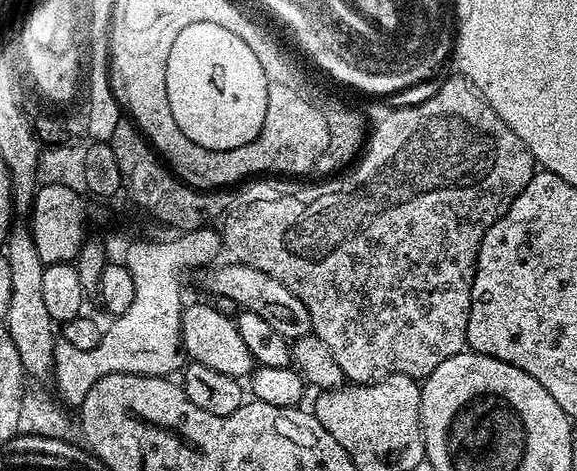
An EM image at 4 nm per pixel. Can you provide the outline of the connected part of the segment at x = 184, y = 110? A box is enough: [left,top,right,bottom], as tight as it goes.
[168,25,269,153]

